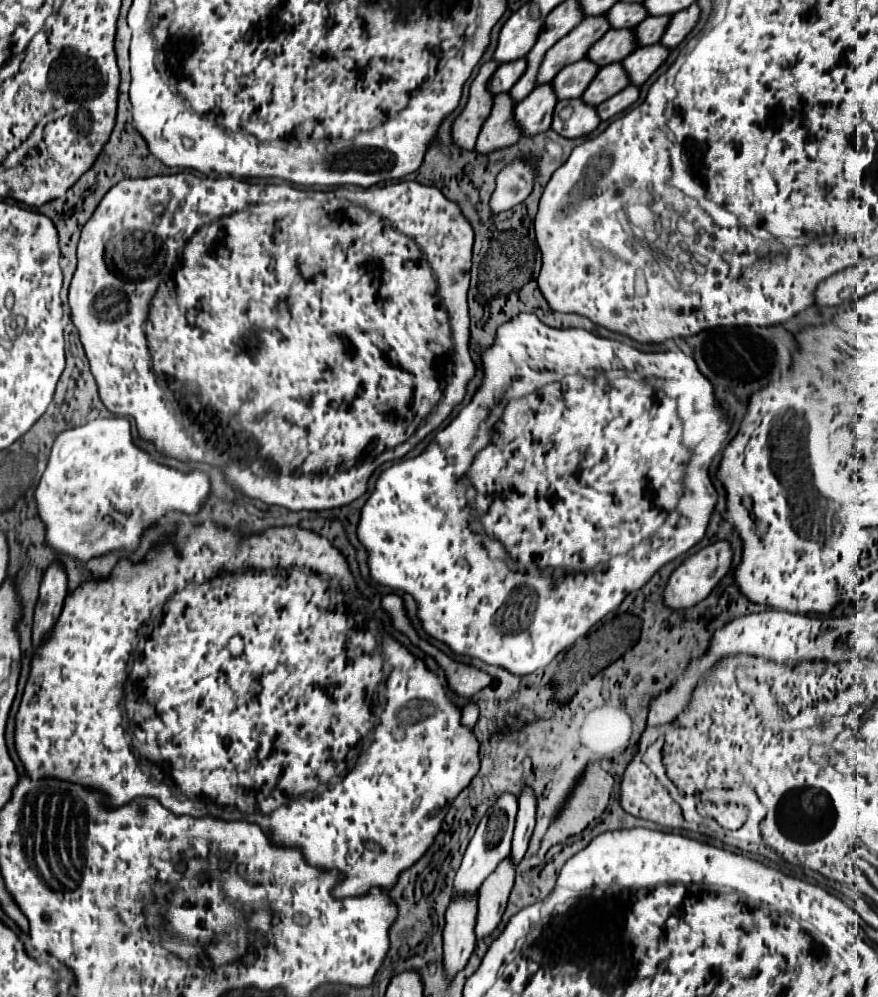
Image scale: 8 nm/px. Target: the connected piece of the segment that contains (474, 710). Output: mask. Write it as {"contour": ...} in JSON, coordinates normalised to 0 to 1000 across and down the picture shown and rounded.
{"contour":[[[534,704],[534,706],[527,710],[527,714],[525,714],[525,726],[532,728],[532,730],[539,730],[541,724],[543,724],[543,718],[546,718],[546,710],[543,710],[543,706]]]}

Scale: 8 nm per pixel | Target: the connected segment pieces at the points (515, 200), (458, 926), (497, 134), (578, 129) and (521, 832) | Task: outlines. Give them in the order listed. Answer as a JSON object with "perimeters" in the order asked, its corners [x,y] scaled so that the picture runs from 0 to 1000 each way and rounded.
{"perimeters":[[[[587,160],[577,164],[566,177],[566,189],[559,195],[557,209],[562,215],[582,211],[596,203],[607,191],[607,171],[600,162]]],[[[521,901],[511,907],[509,917],[507,917],[507,931],[505,931],[505,971],[507,971],[507,981],[516,983],[534,965],[534,961],[539,959],[543,941],[541,941],[541,919],[543,919],[543,903],[541,901]]],[[[566,94],[562,98],[559,114],[546,132],[541,150],[557,154],[587,144],[593,134],[587,128],[587,122],[582,116],[584,116],[584,102],[580,94]]],[[[639,100],[630,112],[630,130],[641,138],[659,138],[675,132],[682,126],[678,106],[664,104],[662,100]]],[[[596,792],[591,800],[591,814],[589,814],[589,826],[584,835],[584,847],[582,847],[582,863],[591,867],[600,855],[600,847],[605,843],[609,830],[609,798],[605,792]]]]}

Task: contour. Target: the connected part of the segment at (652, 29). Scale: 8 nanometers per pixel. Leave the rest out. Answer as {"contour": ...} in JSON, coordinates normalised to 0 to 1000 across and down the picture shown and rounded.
{"contour":[[[737,16],[732,22],[728,22],[728,26],[721,28],[726,46],[748,44],[757,32],[760,22],[762,22],[762,16]]]}

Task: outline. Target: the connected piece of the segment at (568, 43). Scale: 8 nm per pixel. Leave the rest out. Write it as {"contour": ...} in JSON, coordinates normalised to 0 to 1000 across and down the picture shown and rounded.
{"contour":[[[689,16],[669,18],[662,24],[657,24],[628,50],[623,50],[623,54],[621,54],[621,58],[618,58],[616,66],[614,66],[614,74],[612,74],[609,84],[616,86],[616,84],[628,82],[639,68],[666,58],[673,44],[680,38],[685,38],[691,30],[694,30],[694,22],[691,22]]]}

